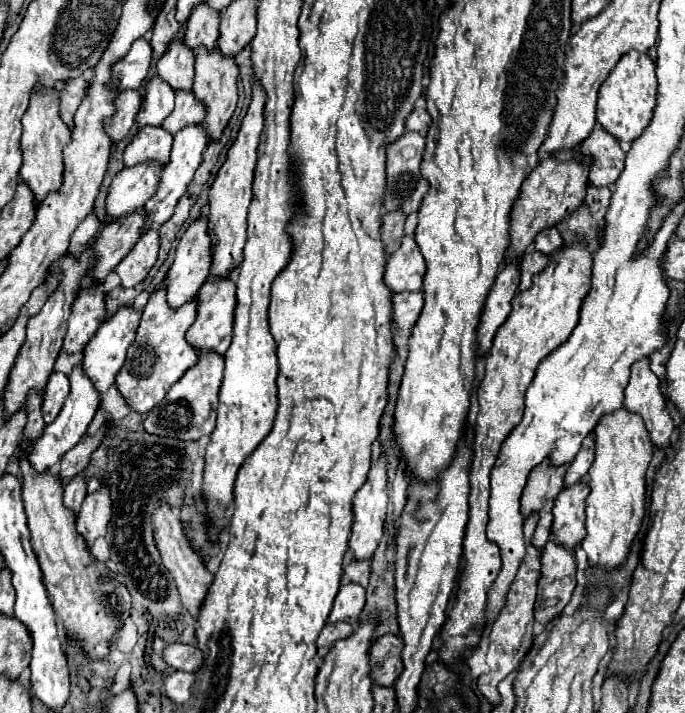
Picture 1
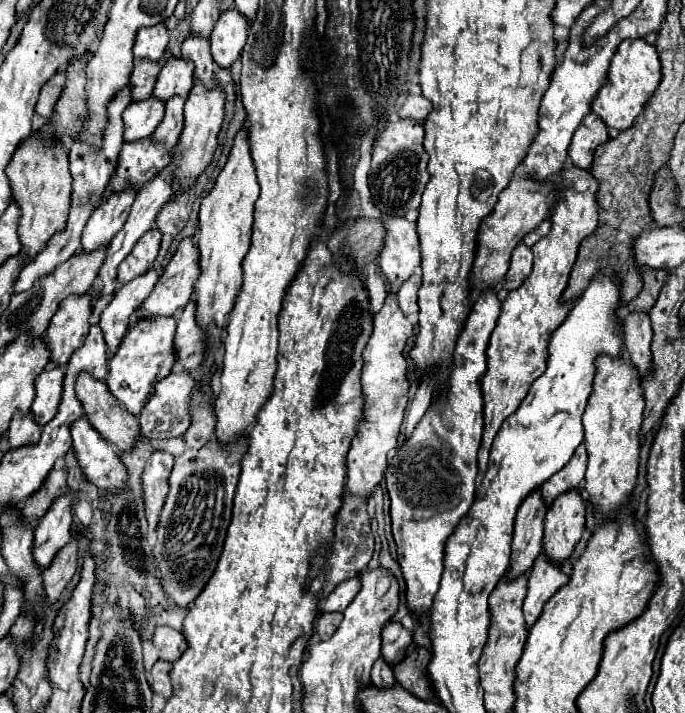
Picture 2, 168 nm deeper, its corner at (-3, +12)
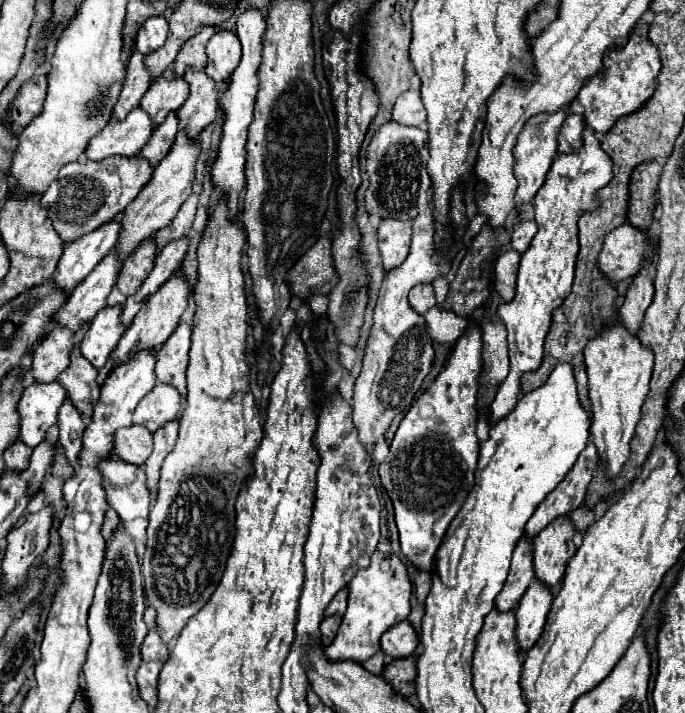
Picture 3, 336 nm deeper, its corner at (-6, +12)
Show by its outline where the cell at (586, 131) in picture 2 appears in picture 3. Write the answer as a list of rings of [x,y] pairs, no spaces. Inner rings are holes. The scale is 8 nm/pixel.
[[[569,114],[557,134],[557,150],[561,154],[567,154],[567,152],[575,152],[579,148],[579,144],[583,142],[581,140],[581,132],[585,128],[585,120],[581,116],[575,116],[575,114]]]

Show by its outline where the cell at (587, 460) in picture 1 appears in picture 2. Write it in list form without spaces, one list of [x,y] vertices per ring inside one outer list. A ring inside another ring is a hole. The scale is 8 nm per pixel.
[[[580,444],[576,448],[574,456],[570,458],[570,462],[560,472],[556,472],[552,478],[548,478],[542,484],[542,496],[544,496],[546,504],[550,504],[558,494],[564,494],[564,492],[568,492],[572,488],[582,486],[584,472],[586,472],[586,462],[588,462],[586,448],[584,448],[584,444]]]

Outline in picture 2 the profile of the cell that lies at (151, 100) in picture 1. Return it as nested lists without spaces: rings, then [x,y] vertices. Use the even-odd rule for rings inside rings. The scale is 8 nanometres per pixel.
[[[150,96],[148,100],[142,100],[140,104],[130,104],[124,110],[124,140],[140,140],[140,138],[150,136],[164,118],[164,106],[166,104],[156,96]]]

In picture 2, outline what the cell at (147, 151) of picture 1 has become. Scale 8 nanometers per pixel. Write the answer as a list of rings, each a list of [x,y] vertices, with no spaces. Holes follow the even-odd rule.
[[[152,138],[124,142],[118,158],[118,170],[110,180],[108,192],[118,192],[126,186],[140,186],[148,182],[160,168],[170,162],[170,152],[162,142],[154,142]]]

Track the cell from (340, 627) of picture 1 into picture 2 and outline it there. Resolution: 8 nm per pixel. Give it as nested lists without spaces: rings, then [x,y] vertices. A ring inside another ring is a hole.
[[[322,612],[316,620],[316,632],[320,636],[320,640],[328,640],[332,636],[332,632],[336,632],[336,628],[342,622],[342,612]]]

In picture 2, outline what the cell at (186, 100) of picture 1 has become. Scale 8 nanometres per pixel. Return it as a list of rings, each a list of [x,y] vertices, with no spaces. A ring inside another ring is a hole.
[[[172,96],[166,102],[166,116],[164,116],[164,120],[160,122],[160,126],[152,134],[152,140],[164,142],[170,152],[178,144],[178,138],[180,138],[180,134],[184,130],[184,102],[186,100],[180,98],[180,96]]]

